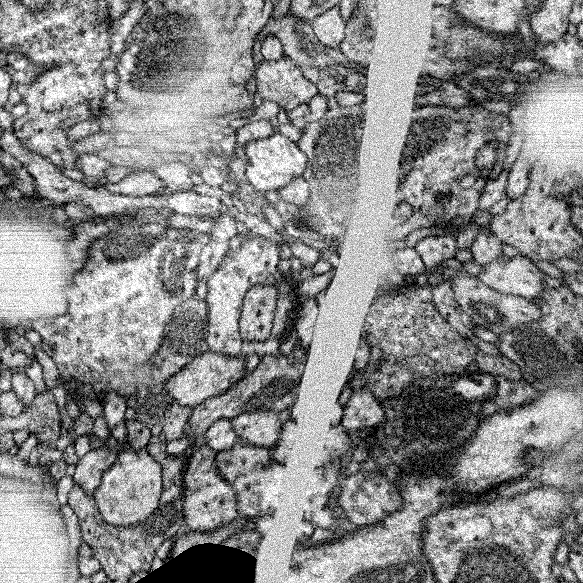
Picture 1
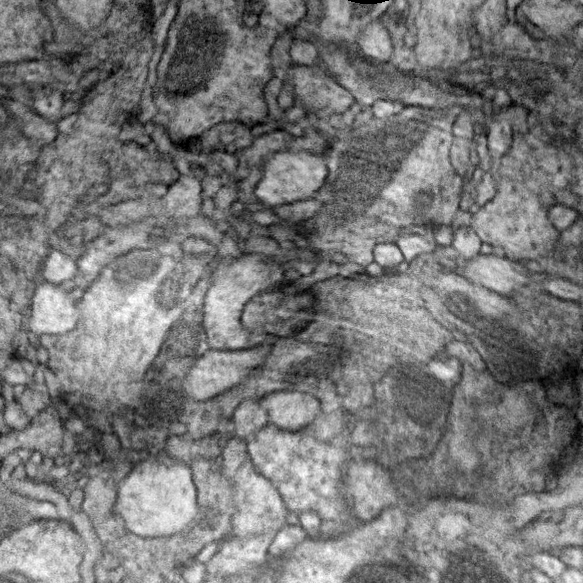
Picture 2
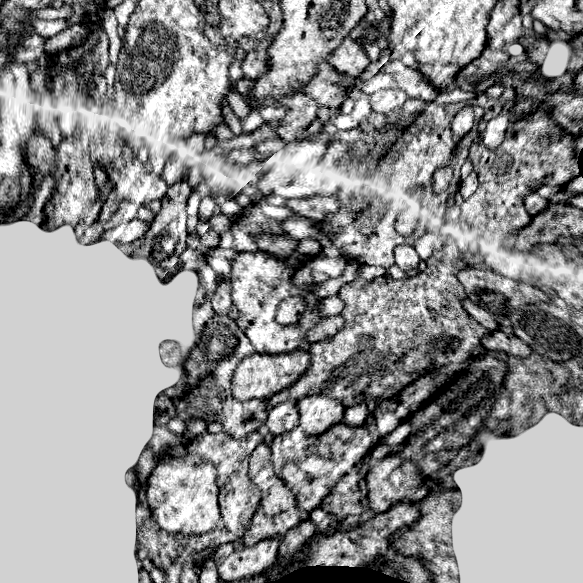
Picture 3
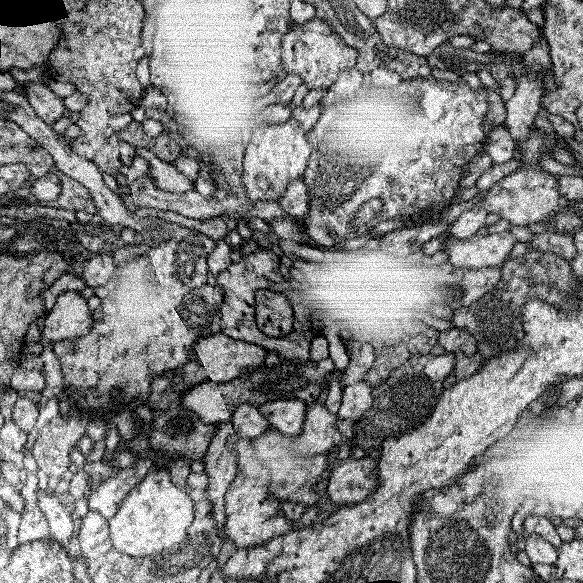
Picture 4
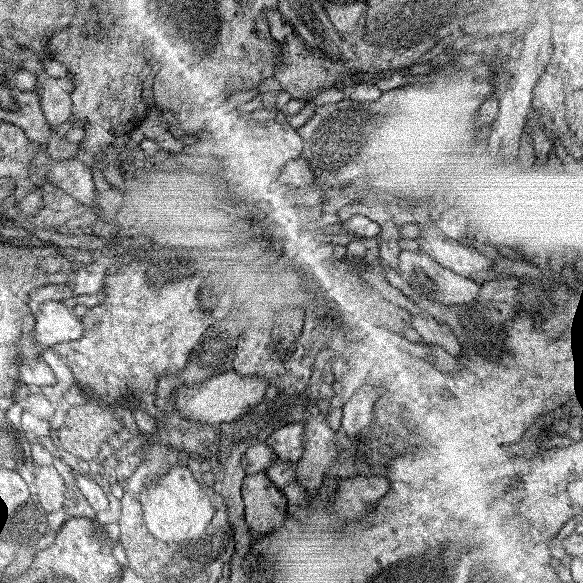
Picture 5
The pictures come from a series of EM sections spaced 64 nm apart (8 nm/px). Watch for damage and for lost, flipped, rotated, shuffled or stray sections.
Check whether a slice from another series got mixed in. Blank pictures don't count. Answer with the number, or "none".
none

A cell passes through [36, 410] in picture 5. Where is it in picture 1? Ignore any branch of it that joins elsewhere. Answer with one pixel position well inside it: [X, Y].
[23, 386]

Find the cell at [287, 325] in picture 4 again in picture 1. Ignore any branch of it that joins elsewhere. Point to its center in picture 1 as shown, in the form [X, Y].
[260, 306]

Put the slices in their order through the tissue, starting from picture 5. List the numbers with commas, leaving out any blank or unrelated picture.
5, 4, 1, 2, 3

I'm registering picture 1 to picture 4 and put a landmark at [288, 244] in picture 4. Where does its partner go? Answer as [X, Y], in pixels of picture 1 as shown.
[294, 228]

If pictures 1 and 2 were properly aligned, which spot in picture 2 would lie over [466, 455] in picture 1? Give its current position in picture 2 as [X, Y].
[444, 445]

